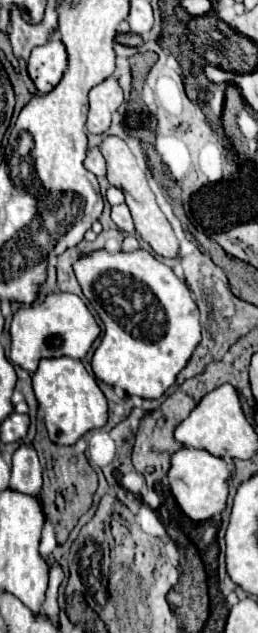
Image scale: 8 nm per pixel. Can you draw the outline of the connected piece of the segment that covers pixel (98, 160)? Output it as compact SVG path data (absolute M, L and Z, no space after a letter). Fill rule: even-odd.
M91 148L89 152L87 152L87 158L85 158L85 168L89 170L89 172L93 172L95 176L105 176L105 160L103 156L101 156L101 152L99 152L99 148Z

